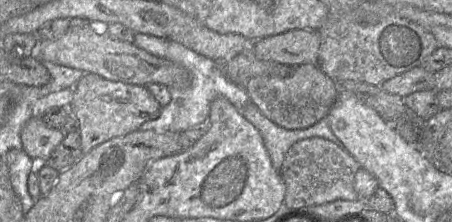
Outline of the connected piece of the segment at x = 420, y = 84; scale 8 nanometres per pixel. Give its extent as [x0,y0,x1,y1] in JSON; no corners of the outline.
[380,67,434,98]

